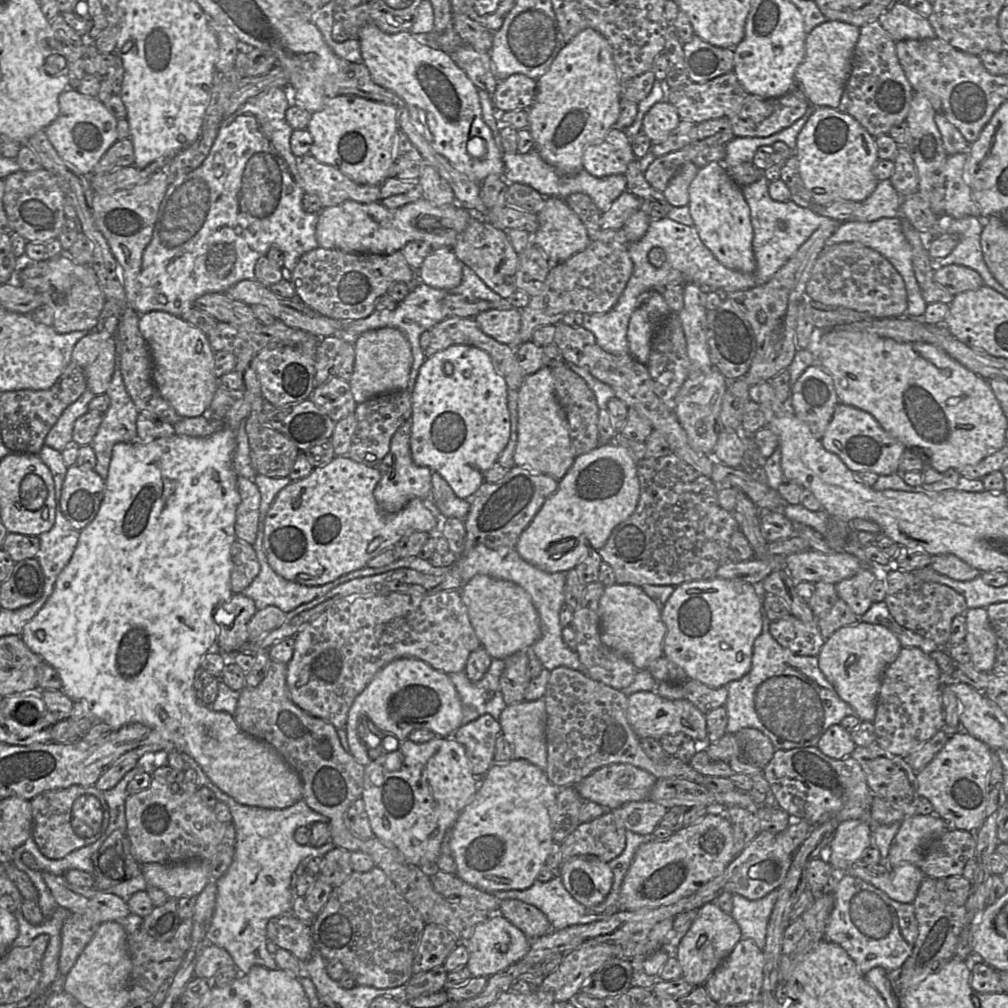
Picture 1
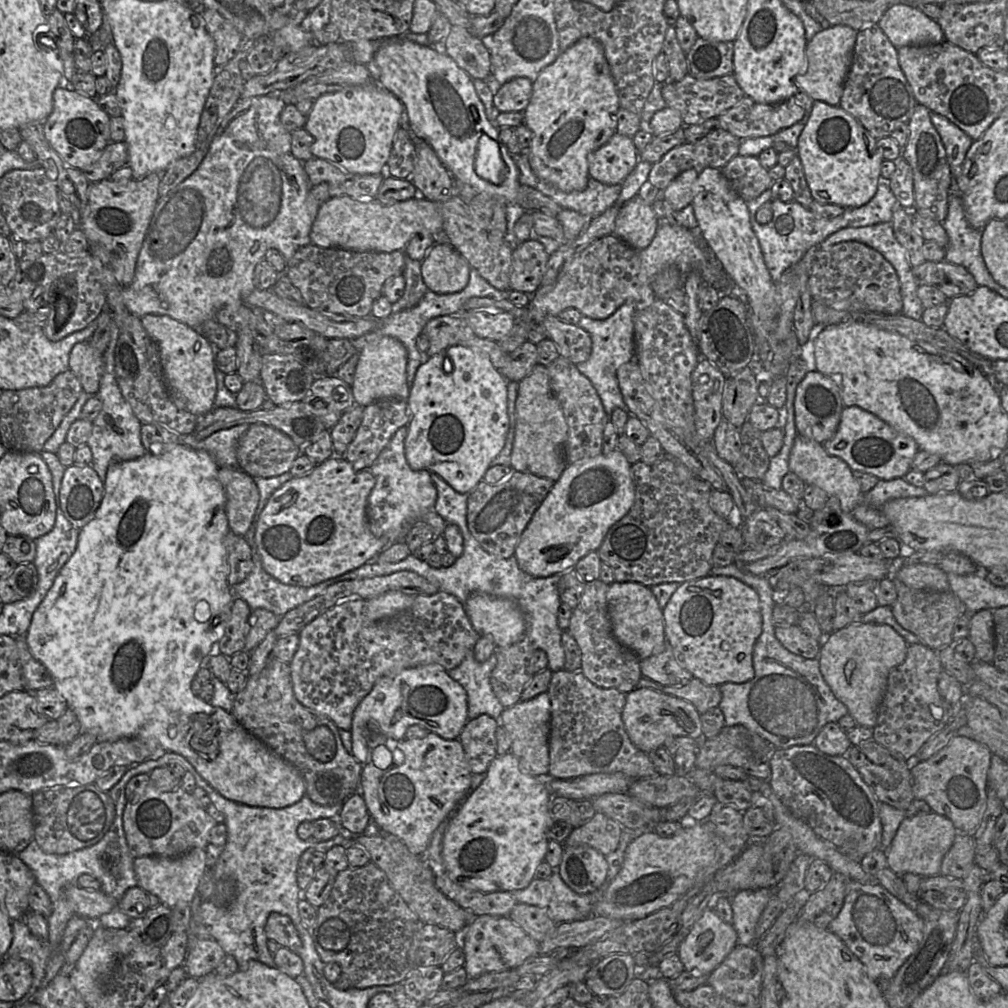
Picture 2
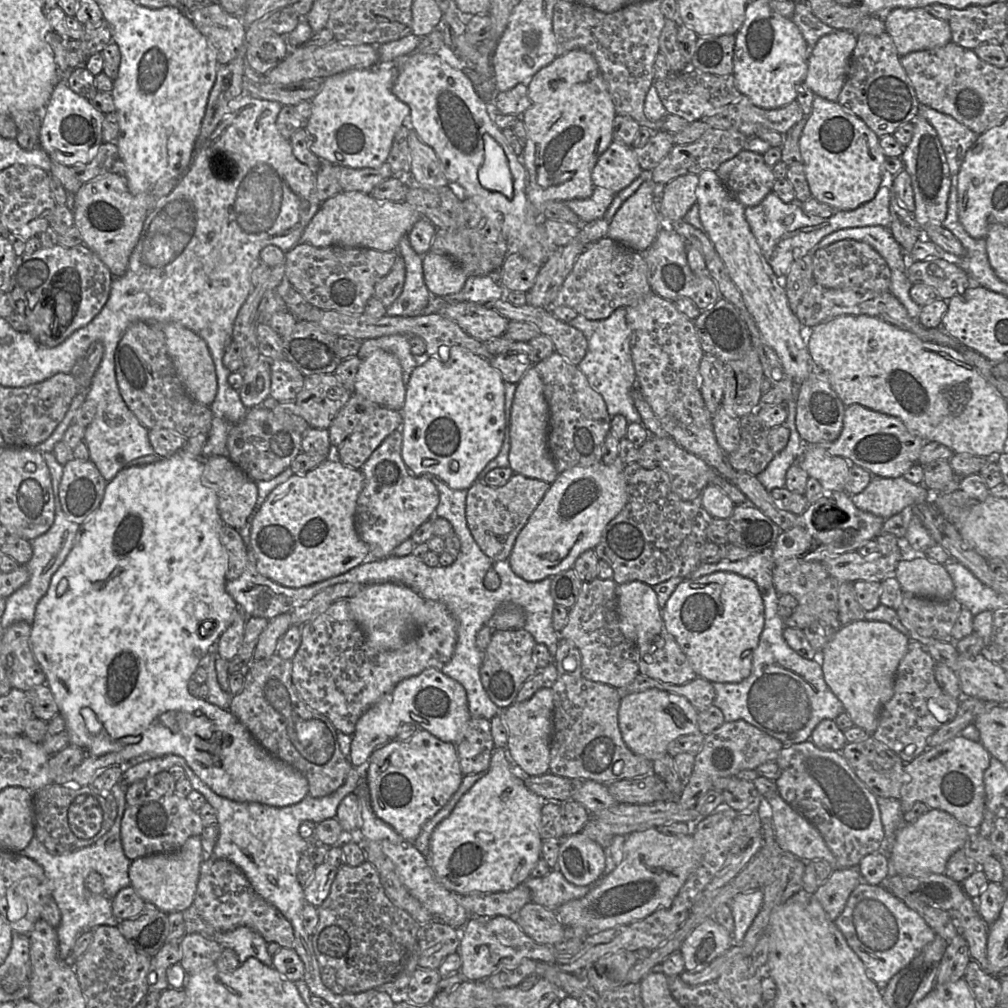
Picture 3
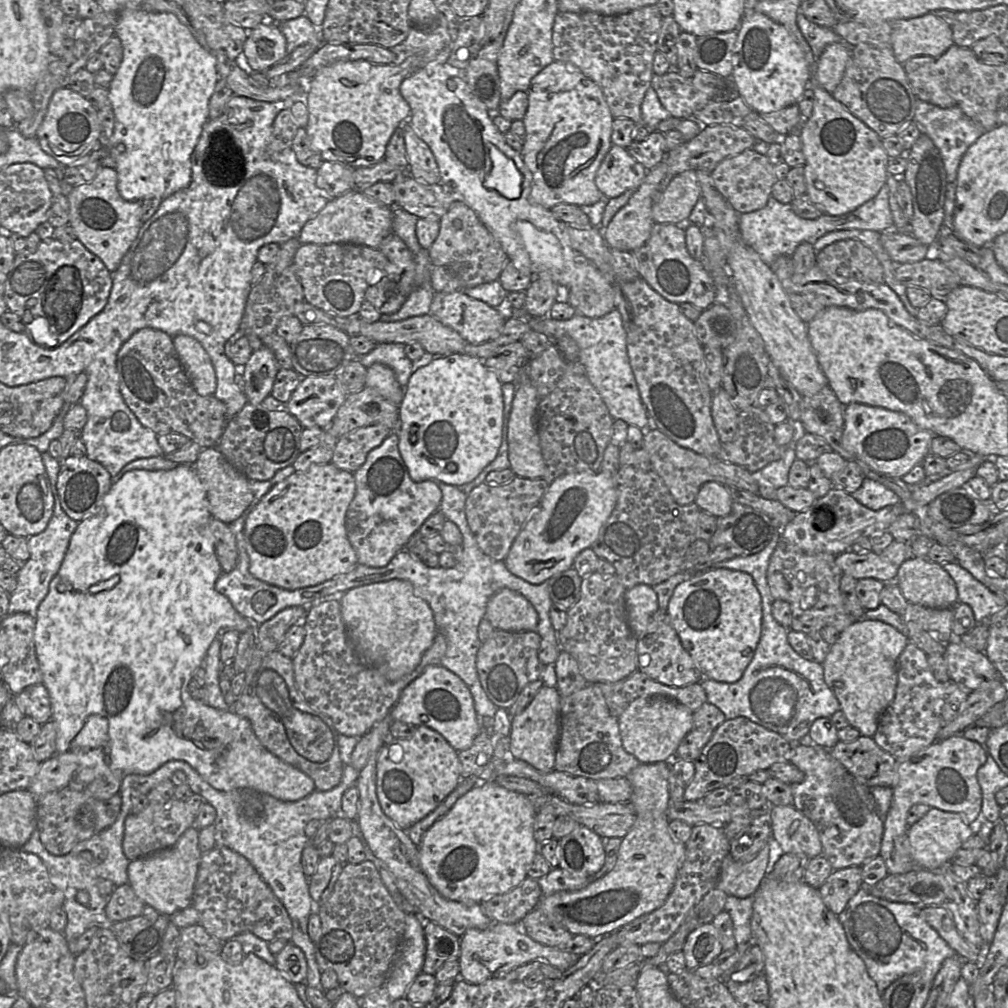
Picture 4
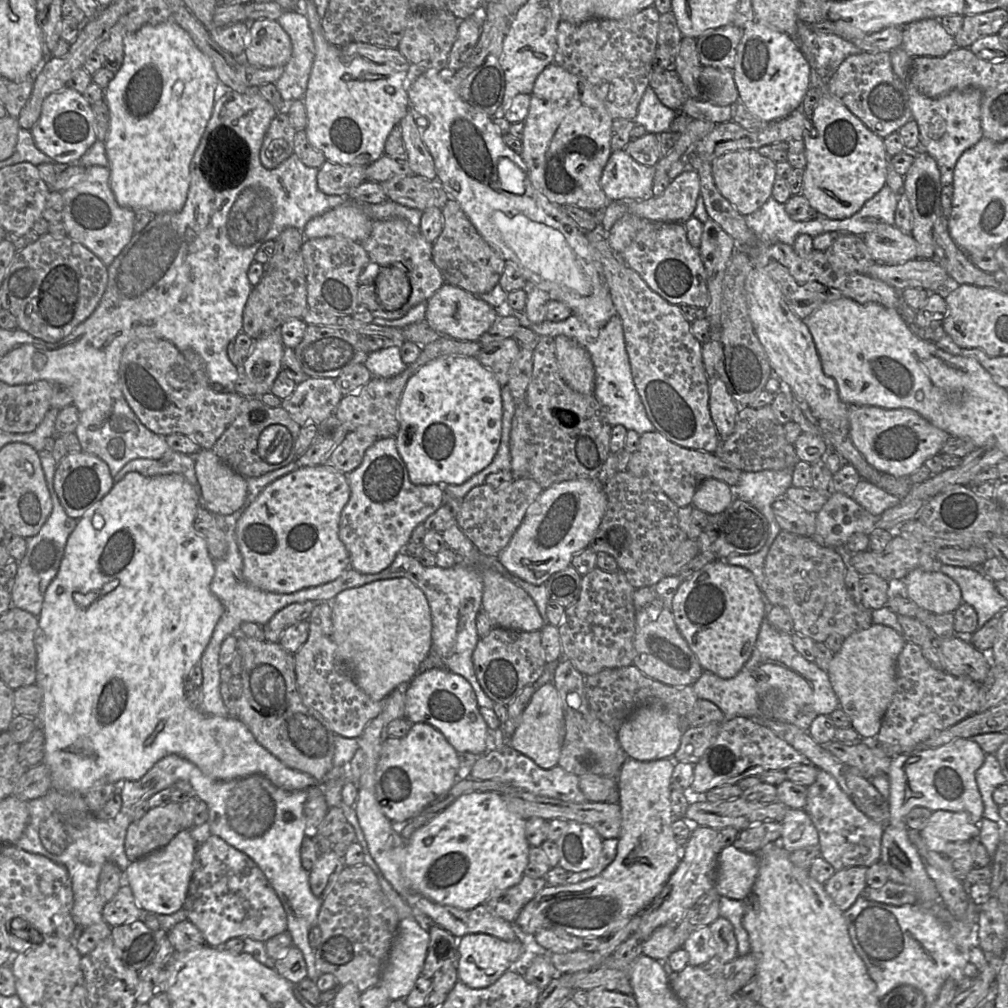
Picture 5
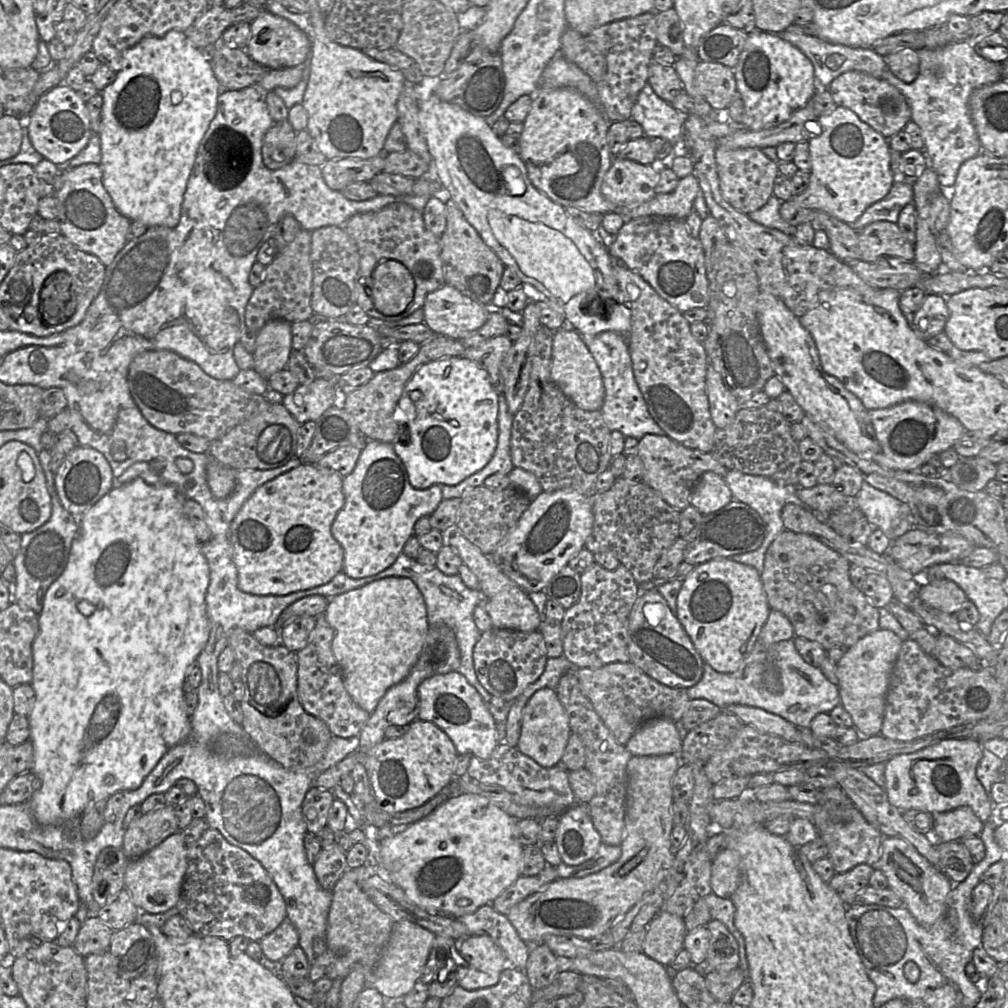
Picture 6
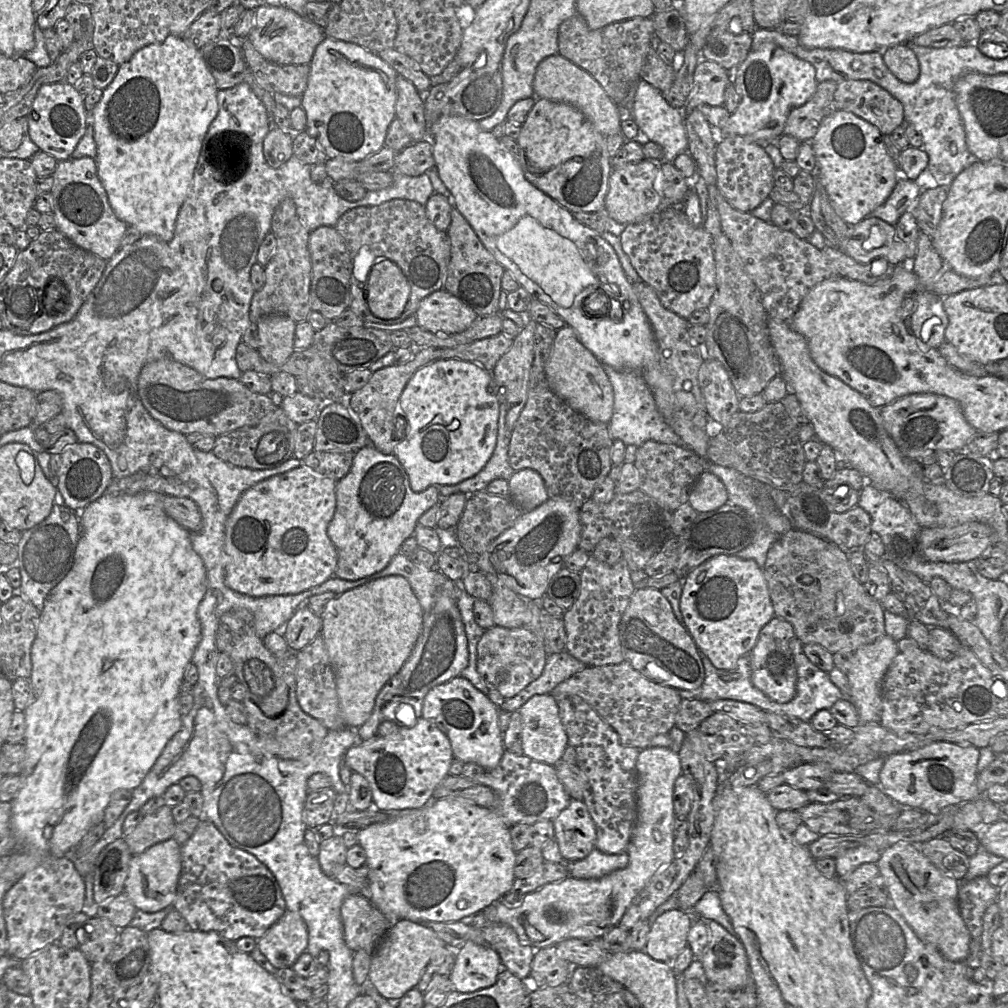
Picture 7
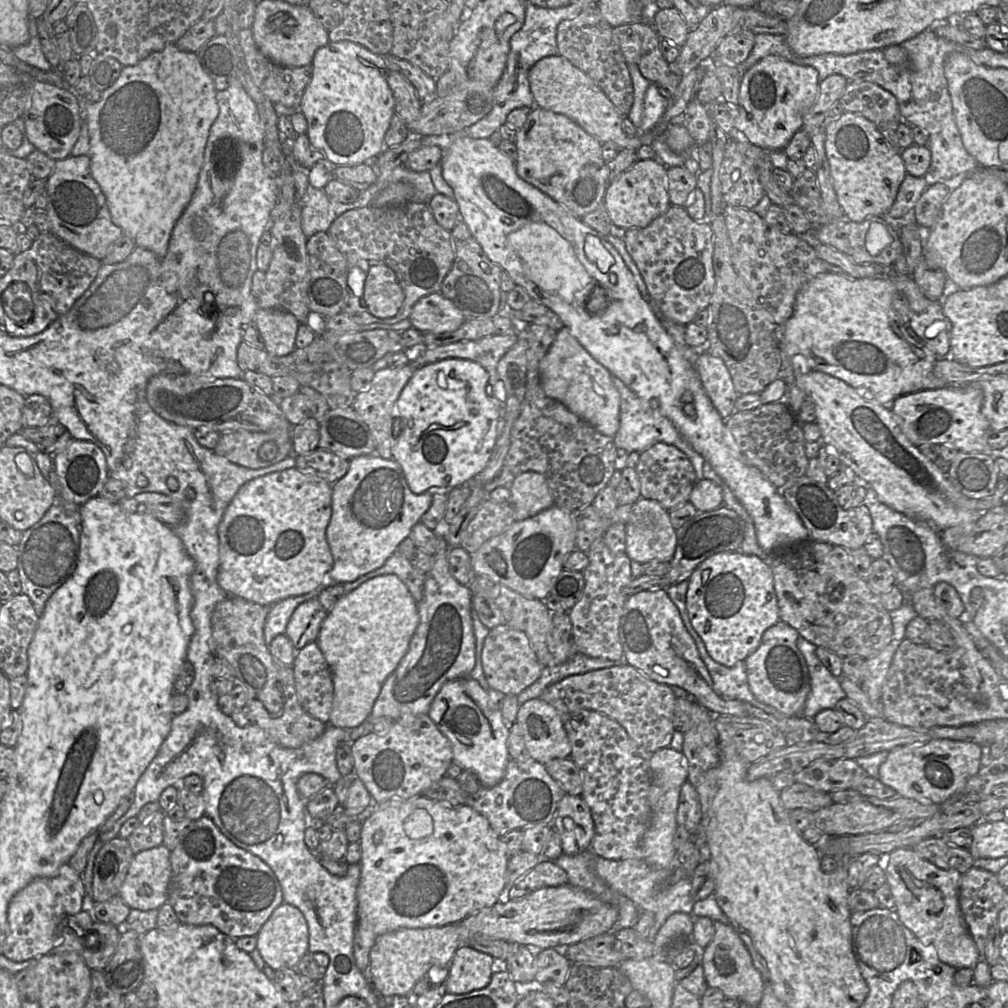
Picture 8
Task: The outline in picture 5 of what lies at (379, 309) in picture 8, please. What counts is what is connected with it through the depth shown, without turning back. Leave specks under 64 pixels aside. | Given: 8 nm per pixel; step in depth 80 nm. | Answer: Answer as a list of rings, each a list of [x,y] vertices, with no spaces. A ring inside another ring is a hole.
[[[395,266],[380,267],[375,278],[375,286],[381,307],[388,311],[402,307],[411,294],[407,274]]]

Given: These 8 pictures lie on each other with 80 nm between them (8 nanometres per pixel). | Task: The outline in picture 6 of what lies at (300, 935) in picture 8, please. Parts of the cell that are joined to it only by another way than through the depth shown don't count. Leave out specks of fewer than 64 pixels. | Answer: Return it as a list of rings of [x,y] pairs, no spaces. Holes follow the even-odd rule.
[[[285,918],[276,929],[263,937],[259,944],[269,960],[281,962],[293,948],[298,946],[299,935],[291,921]]]

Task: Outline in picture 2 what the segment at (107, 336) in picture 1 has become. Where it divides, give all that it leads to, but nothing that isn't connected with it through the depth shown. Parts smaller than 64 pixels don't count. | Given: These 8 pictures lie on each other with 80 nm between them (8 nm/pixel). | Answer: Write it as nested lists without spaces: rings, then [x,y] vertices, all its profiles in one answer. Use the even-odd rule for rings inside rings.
[[[90,341],[76,343],[70,352],[69,369],[76,375],[85,392],[96,395],[104,371],[103,353],[95,349]]]

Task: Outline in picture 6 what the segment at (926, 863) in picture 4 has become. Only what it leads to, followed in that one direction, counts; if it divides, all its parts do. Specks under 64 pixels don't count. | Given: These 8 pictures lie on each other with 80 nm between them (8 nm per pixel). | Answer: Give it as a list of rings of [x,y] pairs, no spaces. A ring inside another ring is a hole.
[[[969,806],[933,815],[933,827],[927,837],[935,846],[941,842],[961,840],[966,836],[979,836],[983,822]]]

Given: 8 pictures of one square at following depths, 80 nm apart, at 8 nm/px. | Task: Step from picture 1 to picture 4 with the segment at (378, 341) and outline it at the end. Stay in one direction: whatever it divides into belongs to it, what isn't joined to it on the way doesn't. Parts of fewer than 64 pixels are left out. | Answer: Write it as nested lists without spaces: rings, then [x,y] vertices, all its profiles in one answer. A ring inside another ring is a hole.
[[[374,363],[367,368],[366,386],[398,406],[404,398],[405,388],[399,384],[394,371],[381,363]]]

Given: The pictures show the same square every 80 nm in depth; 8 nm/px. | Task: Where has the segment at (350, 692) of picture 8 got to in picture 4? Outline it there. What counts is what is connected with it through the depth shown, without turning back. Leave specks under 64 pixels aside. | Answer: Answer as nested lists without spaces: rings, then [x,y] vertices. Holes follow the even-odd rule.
[[[393,579],[353,588],[341,594],[338,600],[342,620],[355,653],[364,664],[375,668],[389,681],[397,681],[413,672],[436,636],[433,611],[428,603],[416,594],[408,581]]]

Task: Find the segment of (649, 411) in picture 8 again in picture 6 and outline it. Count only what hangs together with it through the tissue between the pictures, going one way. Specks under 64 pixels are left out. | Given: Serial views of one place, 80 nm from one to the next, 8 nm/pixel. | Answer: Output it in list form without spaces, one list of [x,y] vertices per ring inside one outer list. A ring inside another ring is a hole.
[[[614,331],[581,336],[602,375],[605,396],[600,411],[610,431],[619,431],[625,437],[632,437],[638,441],[646,434],[665,435],[664,431],[651,417],[644,397],[635,380],[627,338]]]

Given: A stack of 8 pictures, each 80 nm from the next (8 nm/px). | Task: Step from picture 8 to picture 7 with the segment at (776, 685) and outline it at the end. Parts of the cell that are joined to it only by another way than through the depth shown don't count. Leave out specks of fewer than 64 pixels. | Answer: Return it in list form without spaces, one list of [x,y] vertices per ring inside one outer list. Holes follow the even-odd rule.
[[[775,616],[762,628],[755,647],[749,653],[753,685],[778,703],[787,703],[796,694],[797,669],[789,647],[795,637],[793,626]]]

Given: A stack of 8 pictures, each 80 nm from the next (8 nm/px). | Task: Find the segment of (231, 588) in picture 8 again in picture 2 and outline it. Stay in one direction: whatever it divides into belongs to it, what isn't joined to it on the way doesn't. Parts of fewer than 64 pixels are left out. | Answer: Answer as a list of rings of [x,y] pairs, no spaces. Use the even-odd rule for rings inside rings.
[[[333,456],[323,463],[316,465],[309,473],[299,477],[292,477],[289,481],[275,490],[262,510],[256,525],[255,540],[264,570],[283,584],[311,587],[352,571],[367,562],[374,560],[377,555],[387,547],[386,541],[373,535],[368,526],[366,506],[375,483],[376,479],[371,473],[370,468],[356,468],[343,458],[343,456]]]

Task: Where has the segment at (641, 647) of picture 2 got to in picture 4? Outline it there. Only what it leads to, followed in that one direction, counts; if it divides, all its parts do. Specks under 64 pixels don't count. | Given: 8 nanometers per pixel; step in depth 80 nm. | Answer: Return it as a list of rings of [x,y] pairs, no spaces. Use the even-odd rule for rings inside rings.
[[[637,584],[625,592],[627,622],[637,639],[647,633],[653,615],[659,611],[657,594],[652,586]]]

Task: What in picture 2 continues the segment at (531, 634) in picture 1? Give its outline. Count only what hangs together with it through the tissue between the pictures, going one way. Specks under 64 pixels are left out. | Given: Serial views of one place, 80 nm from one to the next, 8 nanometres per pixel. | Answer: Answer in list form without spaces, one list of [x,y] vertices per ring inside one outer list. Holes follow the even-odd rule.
[[[474,592],[464,603],[464,609],[473,629],[480,635],[491,636],[496,647],[506,647],[526,636],[526,623],[517,604],[503,597]]]

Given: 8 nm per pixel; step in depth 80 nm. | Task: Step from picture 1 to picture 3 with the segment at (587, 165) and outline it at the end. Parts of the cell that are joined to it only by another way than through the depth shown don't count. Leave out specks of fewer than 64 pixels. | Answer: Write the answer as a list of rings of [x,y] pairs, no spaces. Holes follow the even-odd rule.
[[[612,141],[599,156],[591,177],[594,186],[618,193],[630,185],[642,171],[634,147]]]

